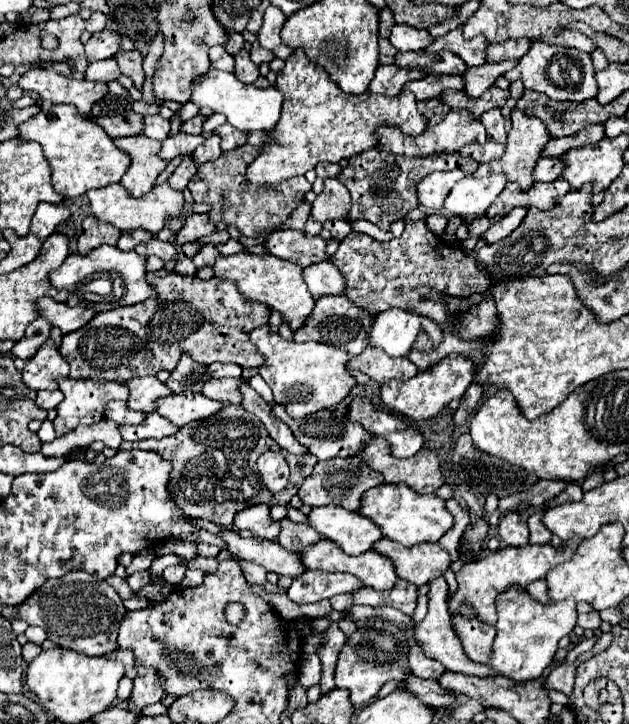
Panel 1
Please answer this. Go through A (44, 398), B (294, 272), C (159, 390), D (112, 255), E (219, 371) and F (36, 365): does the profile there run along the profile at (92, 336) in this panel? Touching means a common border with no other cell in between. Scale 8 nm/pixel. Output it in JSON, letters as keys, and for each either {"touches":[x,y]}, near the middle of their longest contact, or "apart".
{"A":"apart","B":{"touches":[244,295]},"C":{"touches":[140,376]},"D":{"touches":[137,303]},"E":{"touches":[227,362]},"F":{"touches":[66,359]}}

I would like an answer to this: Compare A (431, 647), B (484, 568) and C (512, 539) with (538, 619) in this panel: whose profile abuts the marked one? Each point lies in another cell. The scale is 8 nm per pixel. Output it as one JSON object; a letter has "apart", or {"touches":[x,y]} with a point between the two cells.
{"A":{"touches":[493,669]},"B":{"touches":[499,595]},"C":"apart"}

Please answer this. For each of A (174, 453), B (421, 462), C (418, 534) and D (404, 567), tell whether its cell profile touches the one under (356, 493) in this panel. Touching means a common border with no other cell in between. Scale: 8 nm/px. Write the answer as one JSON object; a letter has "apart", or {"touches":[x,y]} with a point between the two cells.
{"A":{"touches":[307,477]},"B":{"touches":[372,468]},"C":{"touches":[366,491]},"D":"apart"}

